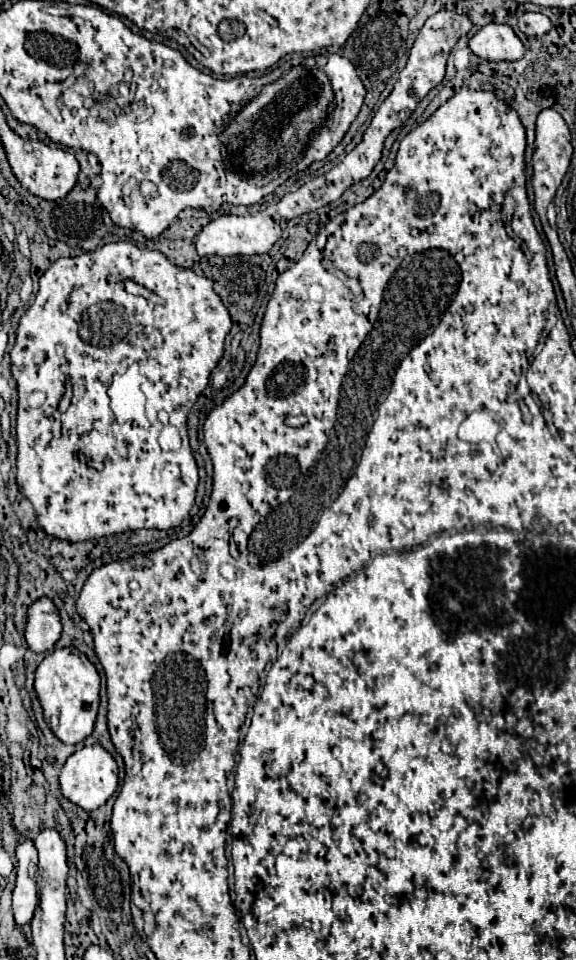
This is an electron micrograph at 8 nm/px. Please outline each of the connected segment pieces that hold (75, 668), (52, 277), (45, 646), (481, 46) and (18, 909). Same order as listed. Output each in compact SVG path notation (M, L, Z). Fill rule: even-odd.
M60 648L50 652L36 668L34 690L42 704L44 720L60 742L80 744L92 734L100 702L100 676L82 652L76 648Z
M130 242L106 244L102 248L96 248L94 252L86 252L82 256L74 256L74 258L58 258L42 274L36 298L18 322L16 342L14 342L14 348L10 352L10 370L12 370L12 376L14 376L16 386L18 386L18 416L16 416L16 444L18 444L16 464L18 464L18 472L16 472L16 482L18 482L22 496L32 502L34 512L36 512L36 522L44 528L46 534L50 534L58 540L64 540L64 542L86 542L86 540L94 540L94 538L102 538L102 536L110 536L110 534L120 534L124 530L142 530L142 528L168 530L168 528L180 526L186 520L186 516L190 514L190 510L194 506L196 488L198 488L198 466L196 466L196 460L194 460L190 444L188 444L186 420L188 420L188 412L190 412L192 404L198 400L198 396L208 386L210 372L216 368L218 360L222 358L224 340L226 340L230 328L232 328L230 314L228 314L226 306L222 304L220 296L212 290L212 280L198 276L192 270L174 266L162 252L140 250ZM92 306L98 306L102 310L102 316L98 318L98 334L78 334L78 330L82 328L84 314L90 312ZM134 360L138 360L140 372L146 376L146 382L142 384L142 392L146 394L146 416L150 418L150 424L152 424L150 428L140 428L136 424L120 426L116 422L110 406L108 406L110 398L108 398L106 390L112 382L110 378L116 372L124 372L124 368L128 368ZM66 378L70 378L70 384L72 384L72 400L70 400L68 410L64 414L60 414L58 404L60 404L64 390L66 390ZM56 418L60 418L60 422L62 422L60 438L54 438L54 434L52 434L52 424L54 424ZM168 425L176 427L179 434L182 434L182 448L164 450L161 446L158 446L158 434L161 434L162 429Z
M40 598L28 608L24 638L32 652L48 652L54 648L62 632L60 616L52 600Z
M488 24L480 28L468 42L470 50L484 60L504 62L520 60L524 56L524 44L506 24Z
M20 840L16 848L16 888L12 892L14 922L24 926L32 920L38 906L38 852L32 840Z

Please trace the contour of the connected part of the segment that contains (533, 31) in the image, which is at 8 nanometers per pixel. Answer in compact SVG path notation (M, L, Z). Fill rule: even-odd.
M524 12L518 20L518 28L520 32L528 34L528 36L544 36L552 24L548 20L548 16L540 14L540 12Z

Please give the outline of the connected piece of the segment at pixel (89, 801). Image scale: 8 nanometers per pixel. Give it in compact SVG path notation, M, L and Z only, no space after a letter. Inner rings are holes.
M100 744L84 746L84 748L76 750L66 760L66 764L60 772L62 796L86 812L92 812L92 810L100 808L102 804L106 804L106 800L116 792L116 788L118 788L118 766L116 766L114 758Z

